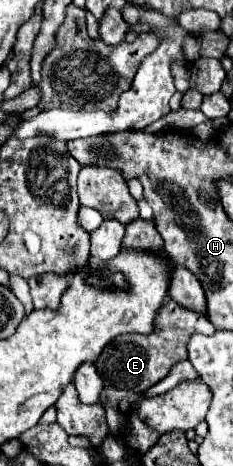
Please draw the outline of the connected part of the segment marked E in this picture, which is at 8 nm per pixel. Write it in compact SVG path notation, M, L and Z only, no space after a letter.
M166 302L164 308L160 308L160 318L156 318L156 330L152 334L124 334L120 338L114 338L106 348L104 354L100 354L100 358L96 360L96 370L104 380L104 390L106 390L106 410L110 414L110 424L116 424L116 408L118 402L122 398L128 400L136 400L140 394L144 394L150 386L158 384L164 374L168 374L172 370L174 364L188 360L188 340L192 334L214 334L216 328L212 326L212 322L208 322L208 318L204 318L198 312L186 310L182 306L178 306L176 302Z

